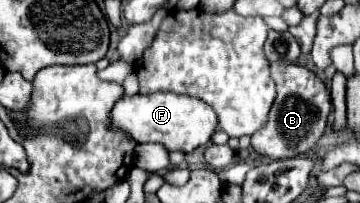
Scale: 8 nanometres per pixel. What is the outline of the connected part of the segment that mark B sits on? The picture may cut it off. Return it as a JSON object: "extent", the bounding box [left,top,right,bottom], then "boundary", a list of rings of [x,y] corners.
{"extent":[251,64,331,158],"boundary":[[[271,64],[271,74],[277,84],[277,98],[269,112],[269,122],[251,138],[251,146],[259,156],[267,158],[293,158],[311,152],[321,140],[329,114],[331,114],[331,94],[325,82],[311,70],[299,64]]]}

